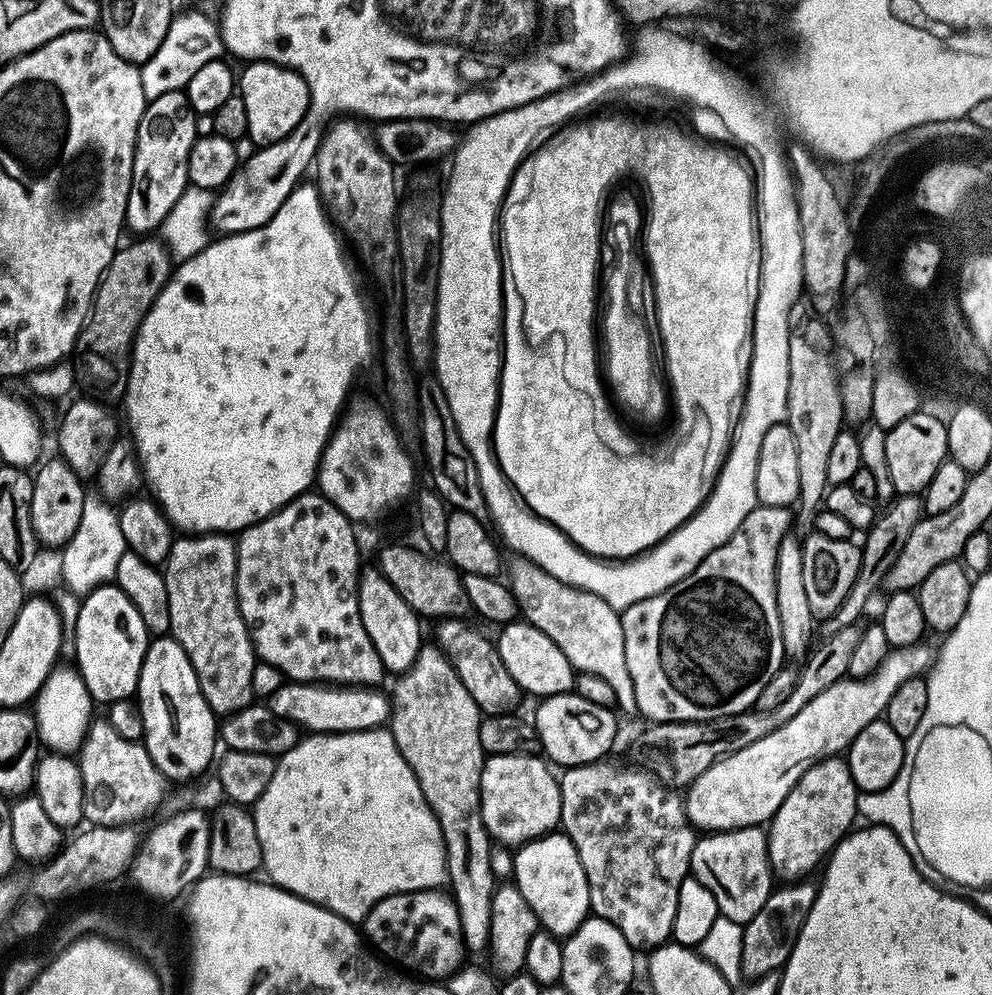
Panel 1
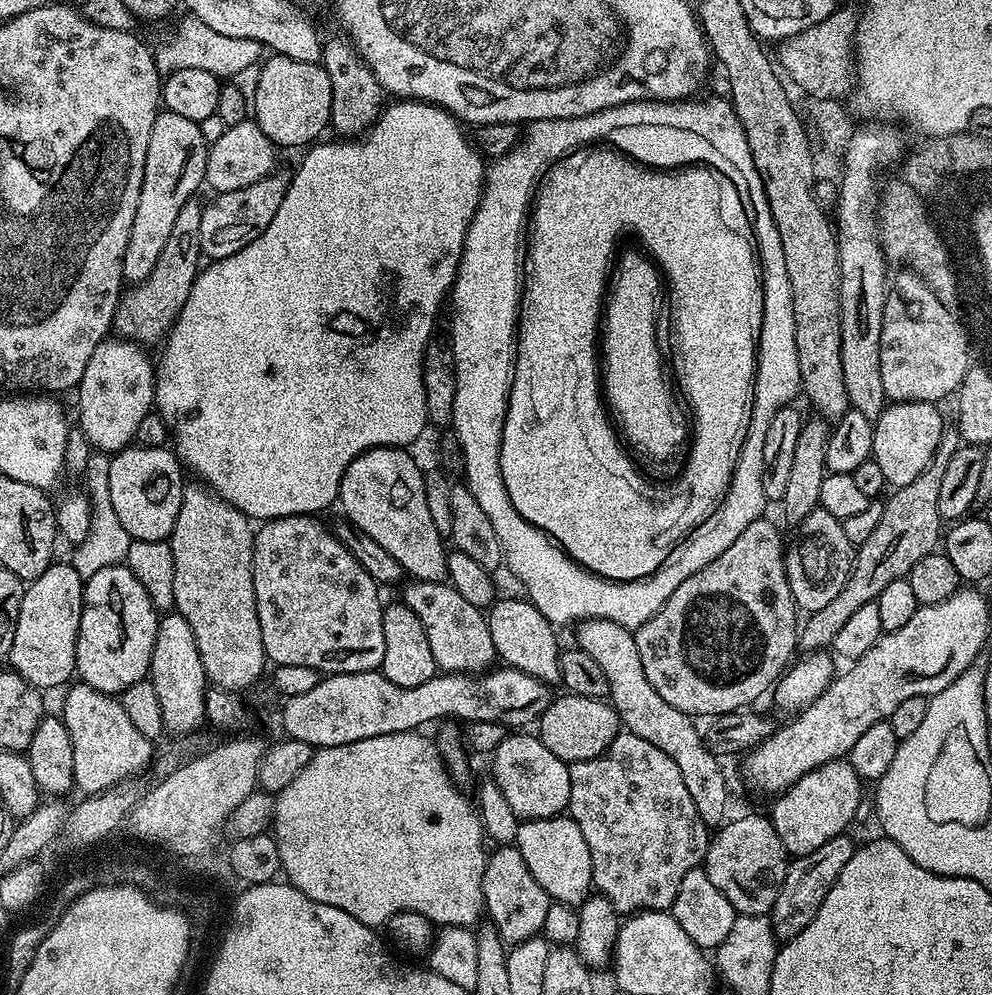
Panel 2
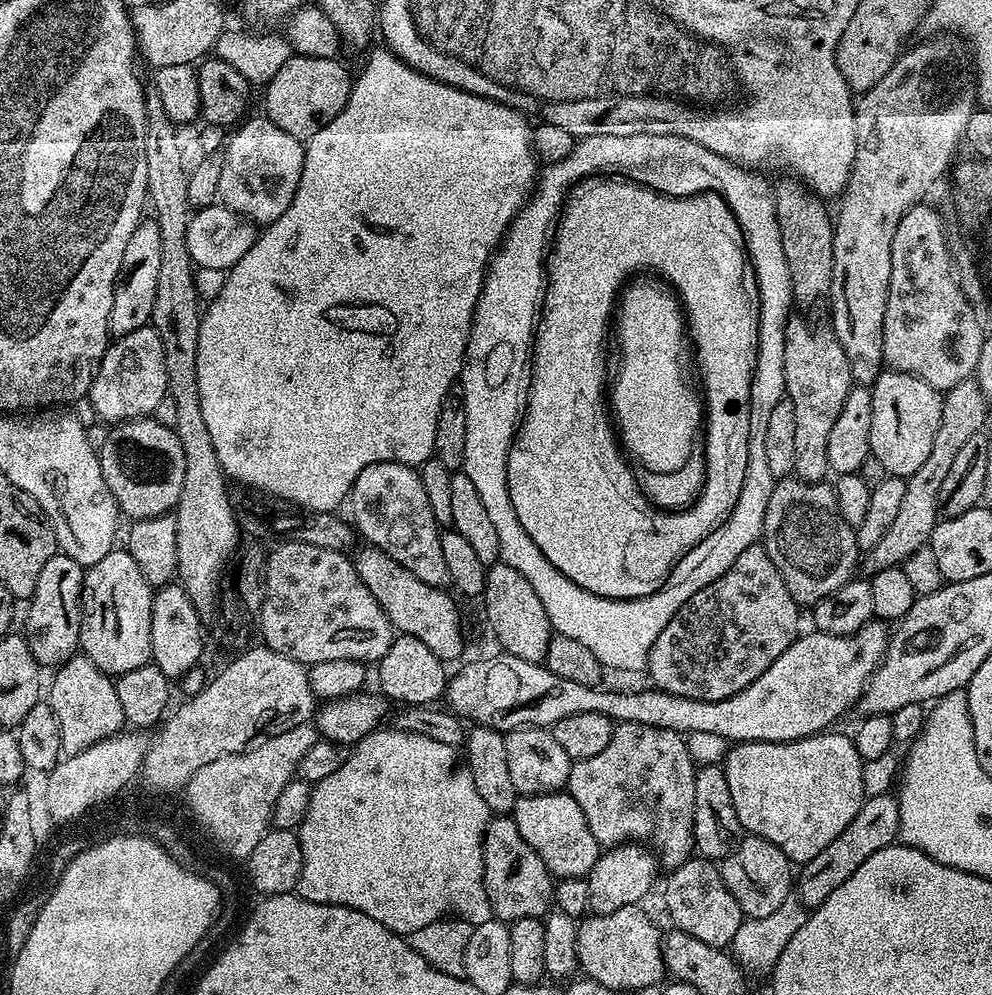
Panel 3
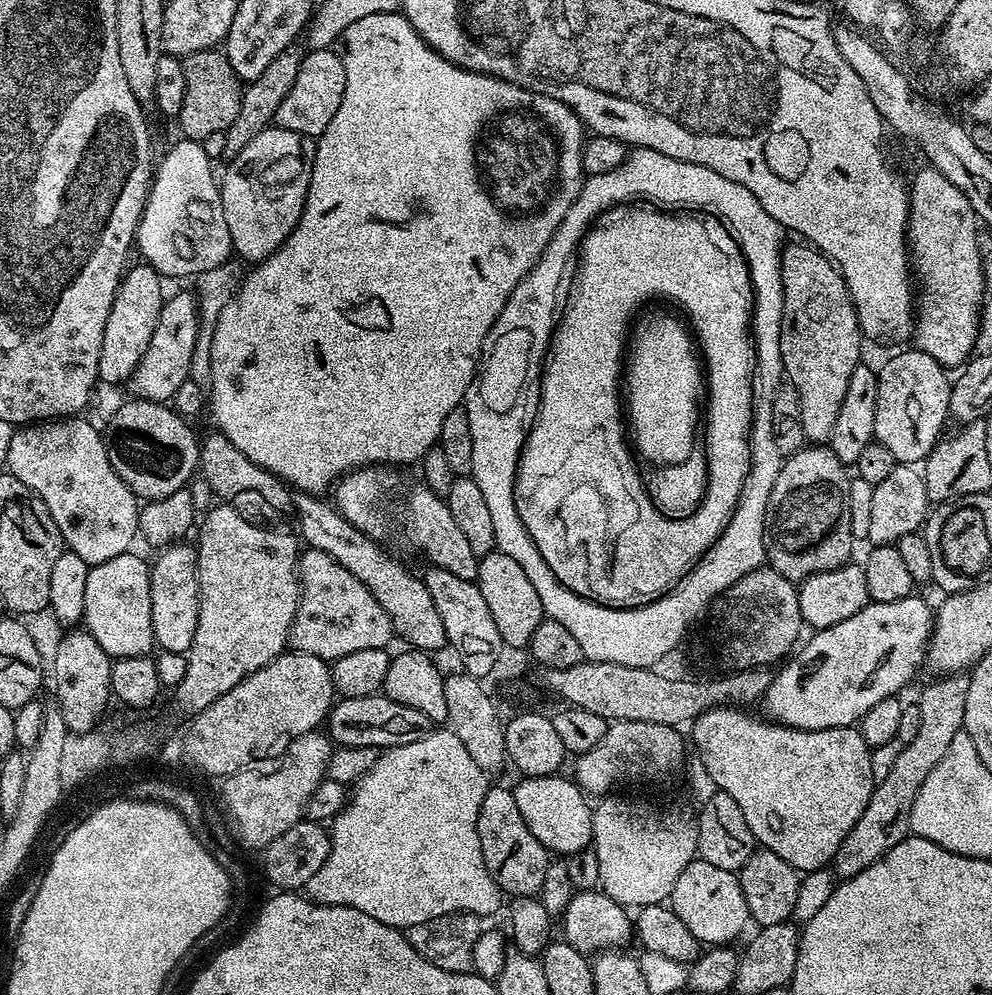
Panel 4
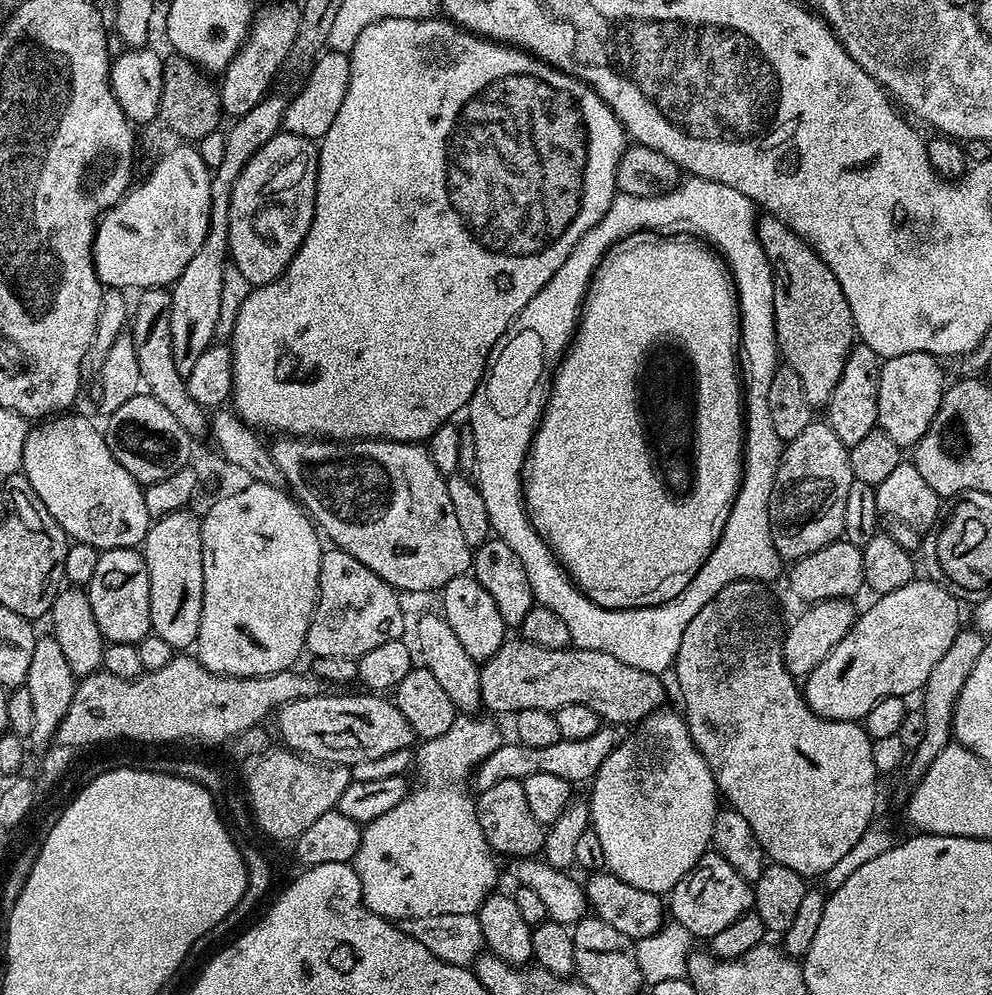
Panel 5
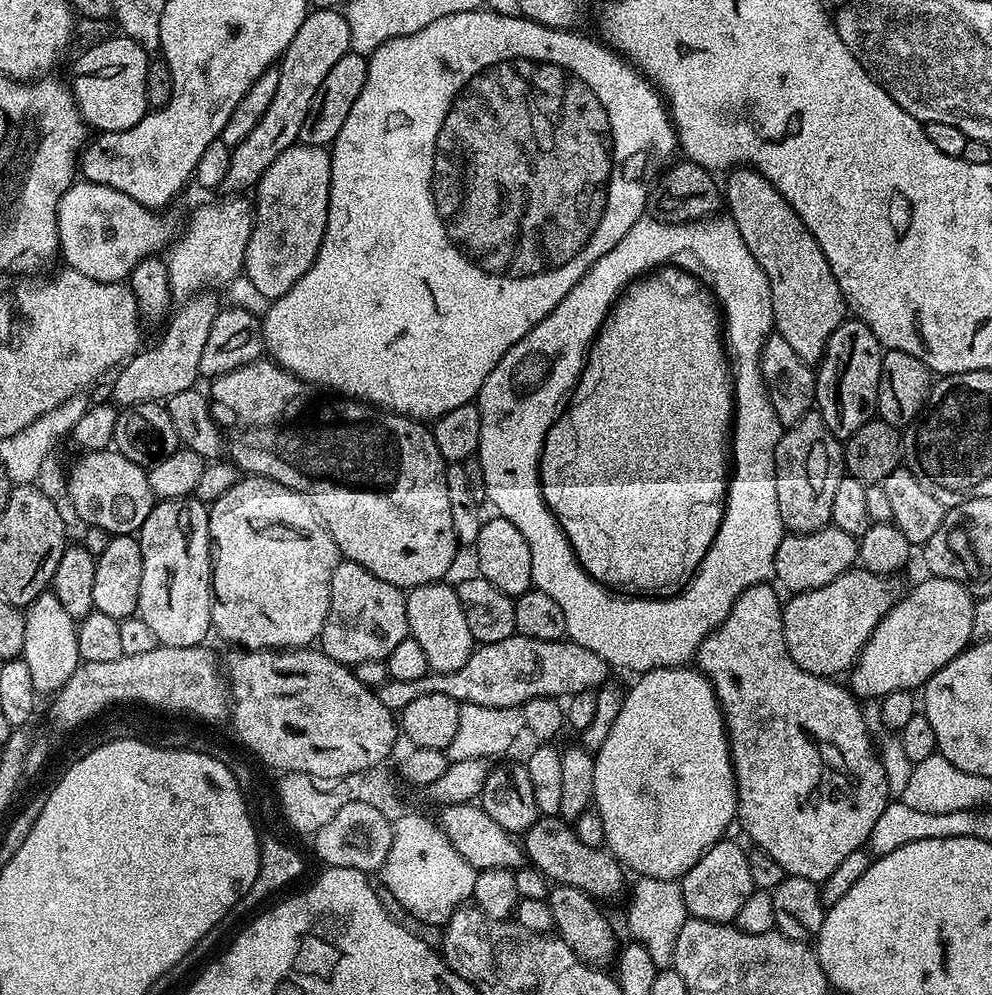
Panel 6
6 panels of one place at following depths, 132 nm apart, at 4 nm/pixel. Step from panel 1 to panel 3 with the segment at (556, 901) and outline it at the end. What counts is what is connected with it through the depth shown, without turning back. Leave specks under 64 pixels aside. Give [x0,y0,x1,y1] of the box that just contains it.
[510,791,602,878]

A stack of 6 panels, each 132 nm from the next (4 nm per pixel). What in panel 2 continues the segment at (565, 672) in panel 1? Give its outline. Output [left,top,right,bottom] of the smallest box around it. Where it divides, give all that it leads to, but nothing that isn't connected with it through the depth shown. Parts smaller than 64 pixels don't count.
[486,599,562,686]

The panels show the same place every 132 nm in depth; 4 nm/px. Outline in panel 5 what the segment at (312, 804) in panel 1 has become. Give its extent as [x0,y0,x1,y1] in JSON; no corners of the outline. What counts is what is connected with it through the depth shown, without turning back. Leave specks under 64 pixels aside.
[354,714,502,922]

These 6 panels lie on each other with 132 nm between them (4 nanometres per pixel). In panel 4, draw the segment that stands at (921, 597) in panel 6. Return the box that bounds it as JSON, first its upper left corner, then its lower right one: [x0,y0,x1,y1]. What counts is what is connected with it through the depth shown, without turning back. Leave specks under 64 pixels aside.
[762,594,934,732]

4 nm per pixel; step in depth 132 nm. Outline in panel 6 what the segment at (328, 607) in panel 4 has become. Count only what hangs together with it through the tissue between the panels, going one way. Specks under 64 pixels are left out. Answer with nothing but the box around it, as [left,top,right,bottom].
[318,559,409,666]

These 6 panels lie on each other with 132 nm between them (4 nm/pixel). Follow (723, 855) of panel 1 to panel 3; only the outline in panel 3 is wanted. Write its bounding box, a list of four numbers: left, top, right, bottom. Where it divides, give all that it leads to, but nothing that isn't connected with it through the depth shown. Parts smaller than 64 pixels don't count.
[719,835,794,918]

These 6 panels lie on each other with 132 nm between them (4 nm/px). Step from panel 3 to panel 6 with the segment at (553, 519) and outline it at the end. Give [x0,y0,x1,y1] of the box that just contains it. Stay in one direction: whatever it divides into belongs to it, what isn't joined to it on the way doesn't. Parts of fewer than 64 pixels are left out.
[540,266,734,598]

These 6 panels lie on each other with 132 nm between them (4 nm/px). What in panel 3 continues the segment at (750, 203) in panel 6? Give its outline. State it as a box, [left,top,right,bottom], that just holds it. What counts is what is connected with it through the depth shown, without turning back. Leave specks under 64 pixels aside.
[784,315,854,483]

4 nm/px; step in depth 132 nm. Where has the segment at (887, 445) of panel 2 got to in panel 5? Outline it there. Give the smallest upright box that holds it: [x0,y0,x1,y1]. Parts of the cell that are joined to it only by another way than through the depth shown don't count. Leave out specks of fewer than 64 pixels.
[876,352,946,450]

